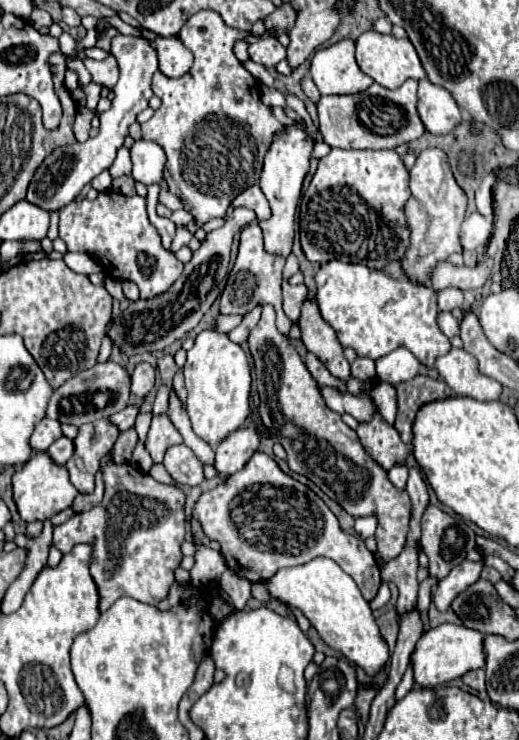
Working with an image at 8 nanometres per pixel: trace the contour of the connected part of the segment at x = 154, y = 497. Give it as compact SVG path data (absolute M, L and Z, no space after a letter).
M108 451L100 461L100 471L104 475L106 493L100 505L92 507L90 511L76 513L66 523L54 527L54 547L62 553L68 553L74 545L90 541L94 545L94 557L90 563L90 573L100 591L100 611L106 611L116 599L120 597L134 597L148 605L158 605L166 599L172 583L174 583L174 569L180 567L182 551L180 545L184 543L184 491L176 485L158 483L144 471L140 471L132 463L114 463L112 451Z

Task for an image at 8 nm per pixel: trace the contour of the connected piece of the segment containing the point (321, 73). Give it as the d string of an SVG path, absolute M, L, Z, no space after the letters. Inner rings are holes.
M344 39L340 43L330 45L328 49L320 49L314 53L312 57L312 65L310 65L310 77L316 83L320 95L354 95L354 93L362 93L366 91L374 79L364 75L354 59L354 41Z

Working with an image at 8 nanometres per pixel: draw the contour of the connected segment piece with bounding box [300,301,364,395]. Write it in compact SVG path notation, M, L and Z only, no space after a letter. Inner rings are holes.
M304 301L302 315L300 315L300 331L302 331L302 343L310 353L314 353L330 371L332 377L346 383L346 389L352 395L364 393L364 383L350 373L350 363L344 357L344 347L340 345L336 331L322 321L322 315L318 313L316 301Z

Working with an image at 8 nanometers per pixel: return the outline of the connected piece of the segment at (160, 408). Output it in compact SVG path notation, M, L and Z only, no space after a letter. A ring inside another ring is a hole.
M162 383L160 387L158 387L158 393L156 393L156 401L154 401L154 415L158 415L158 413L166 413L166 409L168 409L168 393L170 393L170 389Z

